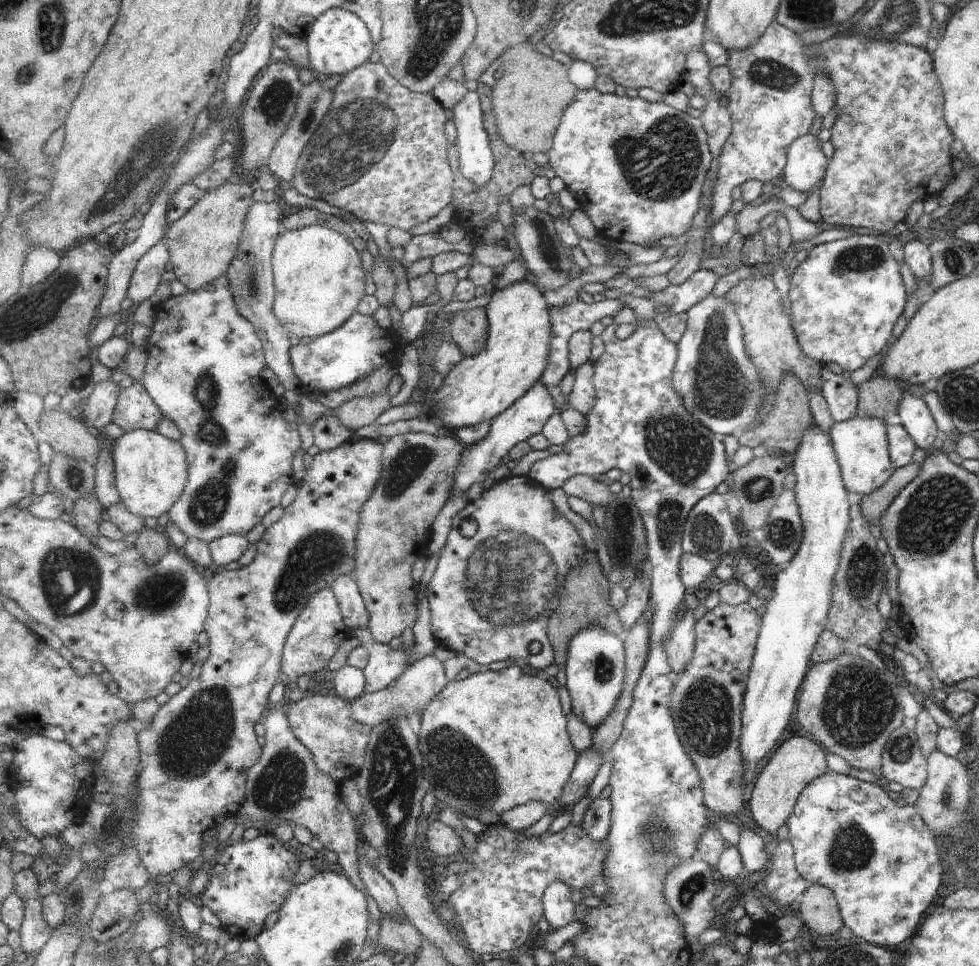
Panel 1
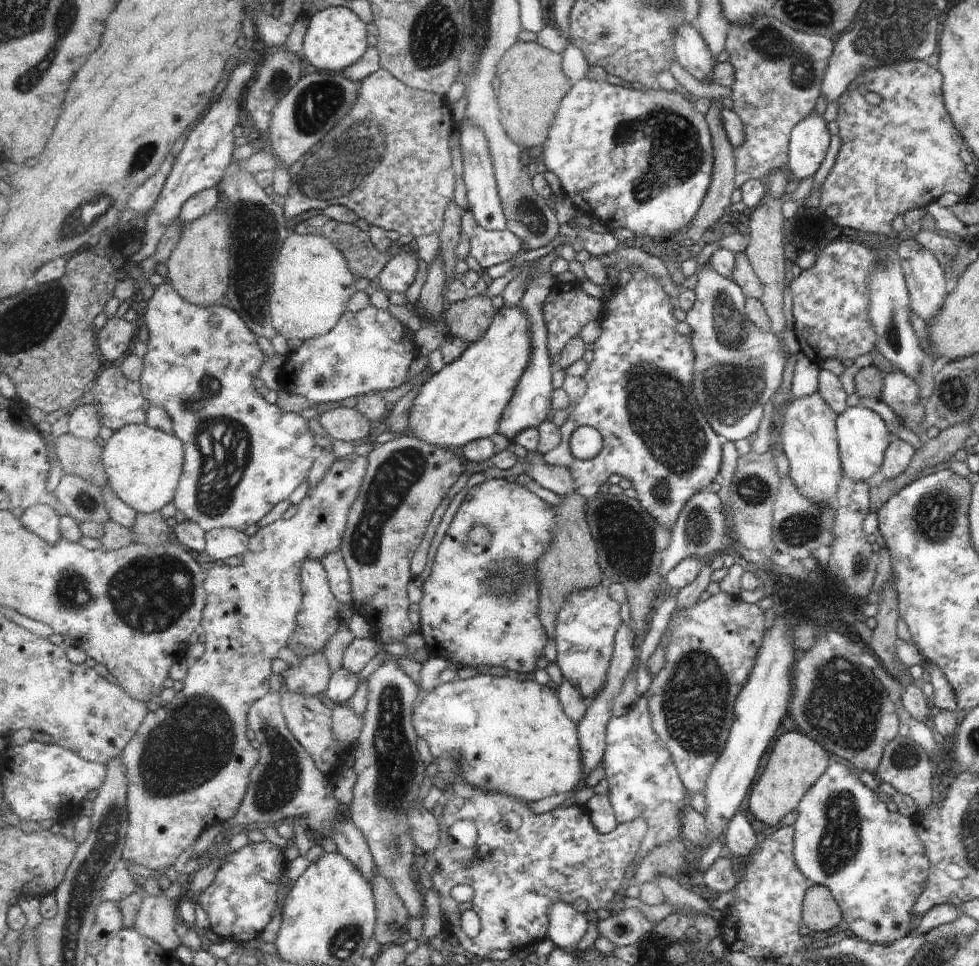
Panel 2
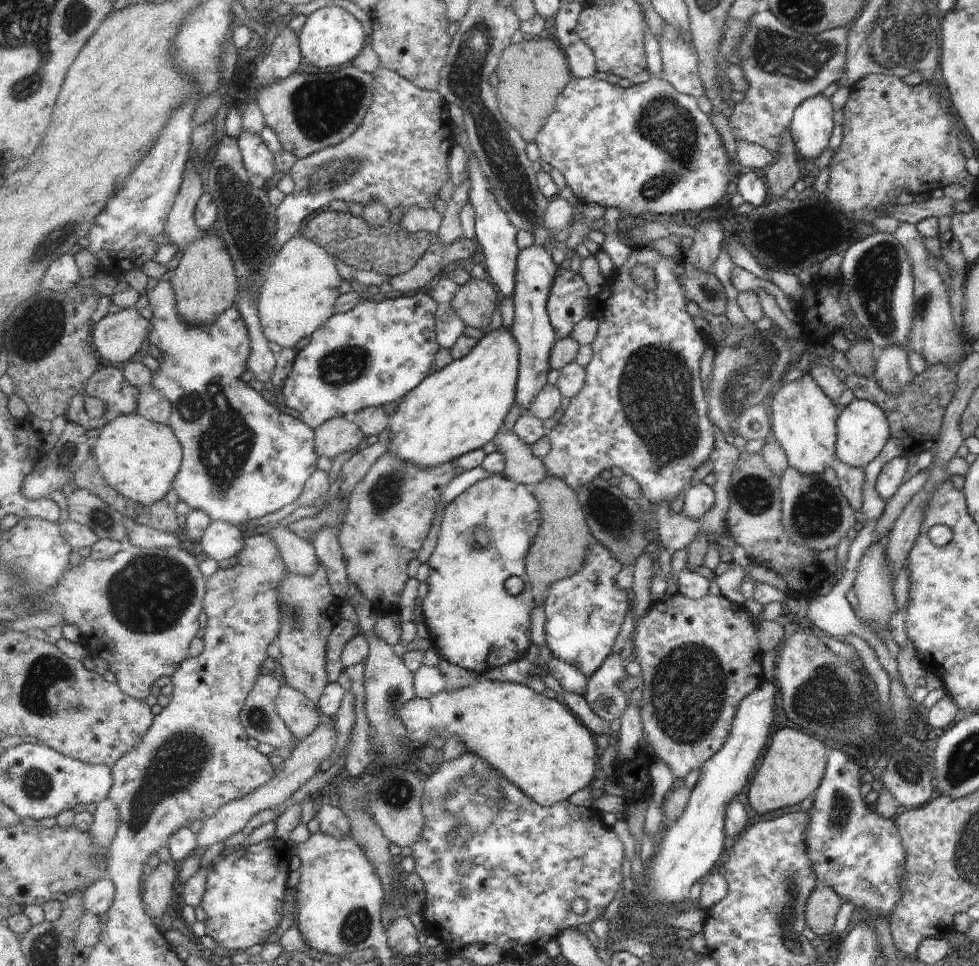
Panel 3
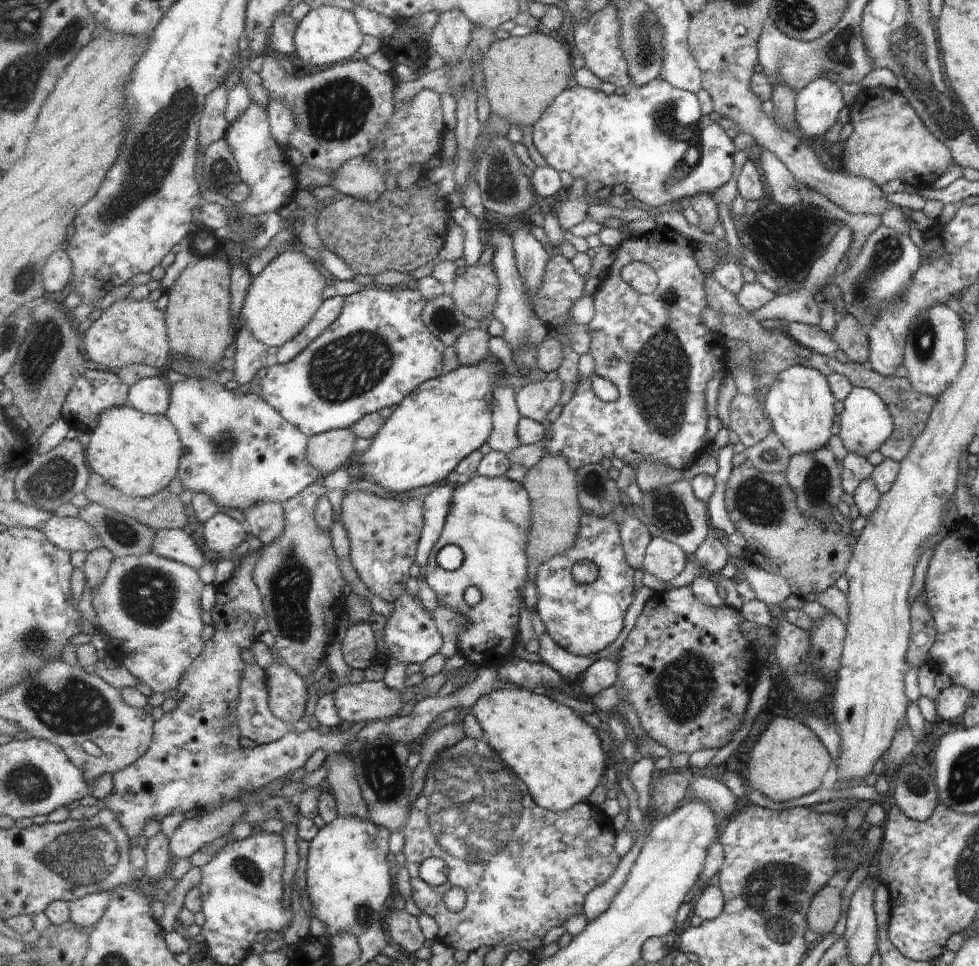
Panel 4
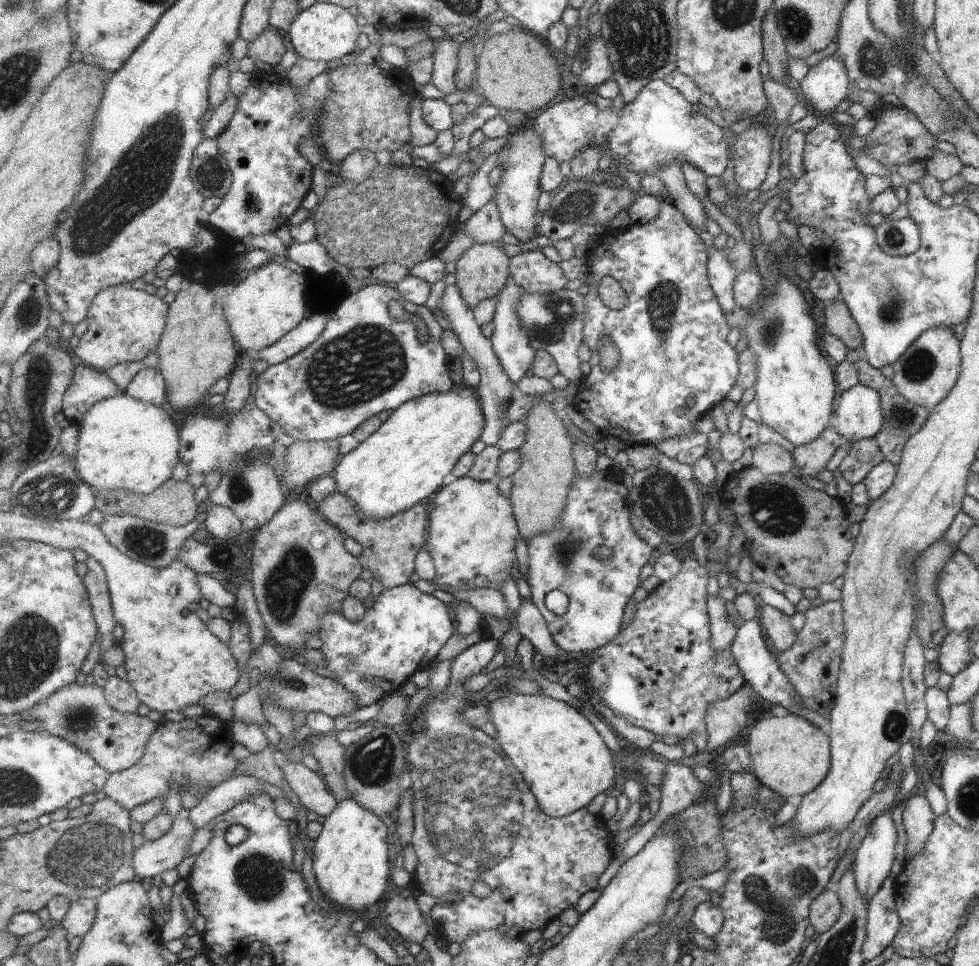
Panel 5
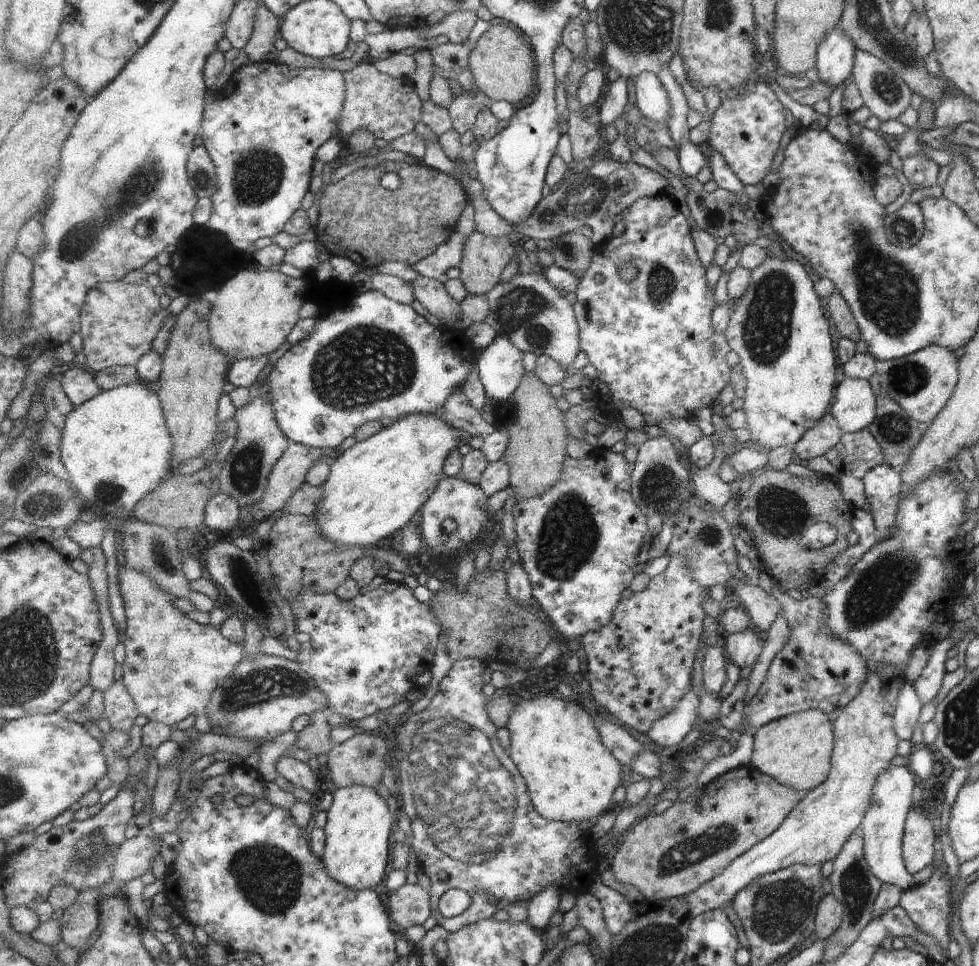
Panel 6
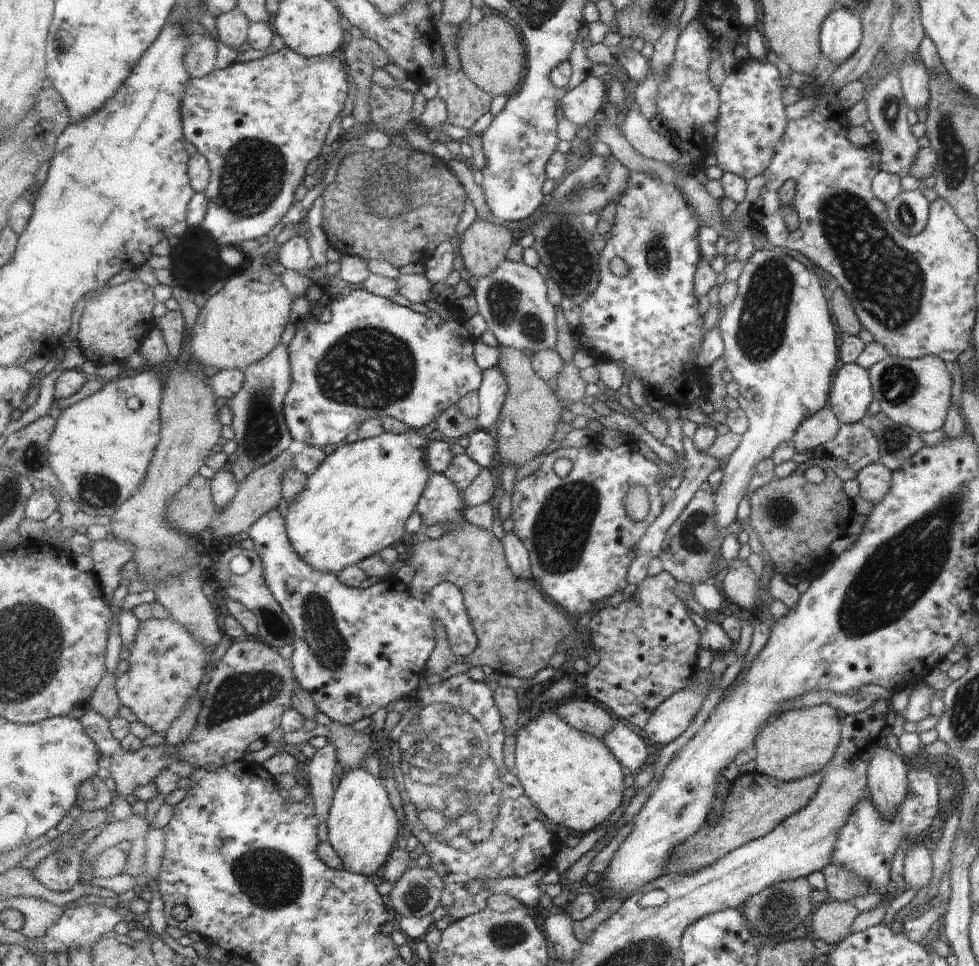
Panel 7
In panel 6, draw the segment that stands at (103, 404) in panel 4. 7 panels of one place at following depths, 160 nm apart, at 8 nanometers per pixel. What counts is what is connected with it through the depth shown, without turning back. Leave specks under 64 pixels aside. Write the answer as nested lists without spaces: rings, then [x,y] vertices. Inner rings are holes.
[[[73,367],[65,371],[61,376],[61,383],[71,409],[83,406],[104,391],[97,382],[95,372],[87,367]]]

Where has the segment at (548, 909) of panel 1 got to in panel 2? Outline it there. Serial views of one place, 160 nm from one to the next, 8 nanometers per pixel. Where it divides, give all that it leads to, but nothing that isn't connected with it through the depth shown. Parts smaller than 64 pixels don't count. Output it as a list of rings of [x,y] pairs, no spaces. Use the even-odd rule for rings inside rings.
[[[557,901],[549,909],[550,929],[548,937],[559,948],[573,948],[589,930],[589,922],[565,901]]]

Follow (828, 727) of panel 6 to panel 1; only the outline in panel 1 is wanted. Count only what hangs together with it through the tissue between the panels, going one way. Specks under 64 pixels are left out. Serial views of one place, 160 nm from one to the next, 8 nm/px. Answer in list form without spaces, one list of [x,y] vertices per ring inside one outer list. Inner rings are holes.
[[[793,736],[779,744],[759,772],[748,793],[748,810],[751,811],[751,818],[757,826],[773,834],[780,826],[787,823],[800,792],[808,786],[809,782],[827,770],[825,755],[825,749],[806,737]]]

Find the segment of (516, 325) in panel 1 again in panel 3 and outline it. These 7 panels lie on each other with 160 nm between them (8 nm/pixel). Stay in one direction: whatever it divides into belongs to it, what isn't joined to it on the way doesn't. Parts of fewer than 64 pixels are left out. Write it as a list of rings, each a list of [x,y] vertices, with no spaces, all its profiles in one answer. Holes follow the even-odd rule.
[[[501,326],[485,332],[479,344],[465,358],[452,360],[447,366],[431,373],[419,387],[398,403],[389,426],[393,437],[389,451],[397,453],[406,463],[431,468],[483,448],[485,444],[495,440],[503,429],[505,418],[516,400],[519,376],[520,344],[513,336],[511,328]]]

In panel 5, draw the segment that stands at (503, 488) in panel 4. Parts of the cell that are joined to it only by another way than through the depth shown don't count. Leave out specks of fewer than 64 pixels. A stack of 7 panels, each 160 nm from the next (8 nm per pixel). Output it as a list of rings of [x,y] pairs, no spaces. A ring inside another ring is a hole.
[[[467,476],[460,479],[450,478],[435,495],[428,496],[427,500],[430,527],[426,545],[436,564],[434,584],[456,596],[473,588],[494,588],[501,592],[503,580],[511,576],[513,562],[517,560],[515,546],[517,538],[521,538],[510,497],[500,491],[497,482],[480,481]]]

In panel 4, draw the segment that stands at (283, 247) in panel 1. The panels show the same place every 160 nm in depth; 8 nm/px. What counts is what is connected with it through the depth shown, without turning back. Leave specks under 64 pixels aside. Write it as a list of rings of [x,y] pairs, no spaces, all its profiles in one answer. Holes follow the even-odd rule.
[[[288,250],[269,263],[252,282],[242,312],[242,322],[247,323],[254,337],[267,346],[277,346],[292,341],[313,322],[324,306],[327,282],[317,270],[315,261],[300,250]]]

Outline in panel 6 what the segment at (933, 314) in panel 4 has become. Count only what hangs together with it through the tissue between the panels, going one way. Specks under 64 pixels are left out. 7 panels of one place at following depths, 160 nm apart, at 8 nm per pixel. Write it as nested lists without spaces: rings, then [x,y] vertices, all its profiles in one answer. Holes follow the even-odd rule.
[[[929,345],[890,360],[877,361],[876,372],[881,395],[885,393],[917,422],[928,425],[930,420],[945,406],[958,379],[958,360],[953,352],[941,345]]]

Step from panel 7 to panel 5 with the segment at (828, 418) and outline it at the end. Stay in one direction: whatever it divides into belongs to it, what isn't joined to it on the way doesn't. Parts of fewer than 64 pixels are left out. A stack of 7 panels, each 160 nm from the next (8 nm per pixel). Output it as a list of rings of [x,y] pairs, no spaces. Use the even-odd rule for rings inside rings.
[[[825,427],[815,440],[794,448],[791,454],[793,464],[802,476],[815,478],[817,472],[824,470],[833,452],[845,442],[833,428]]]

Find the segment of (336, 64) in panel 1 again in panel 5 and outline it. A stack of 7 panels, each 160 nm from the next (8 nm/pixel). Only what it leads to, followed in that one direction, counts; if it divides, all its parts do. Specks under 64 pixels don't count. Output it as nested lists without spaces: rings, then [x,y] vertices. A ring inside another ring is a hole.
[[[315,3],[309,10],[300,11],[290,28],[288,43],[297,54],[312,61],[333,62],[345,56],[354,56],[357,40],[361,36],[363,20],[353,16],[345,7],[327,3]]]

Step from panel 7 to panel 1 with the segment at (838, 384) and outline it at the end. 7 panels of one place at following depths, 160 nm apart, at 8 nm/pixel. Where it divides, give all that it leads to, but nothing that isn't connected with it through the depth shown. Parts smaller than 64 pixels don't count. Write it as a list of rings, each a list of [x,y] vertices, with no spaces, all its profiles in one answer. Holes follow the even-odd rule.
[[[857,412],[849,420],[833,423],[828,432],[835,460],[840,468],[840,477],[844,489],[851,498],[871,494],[883,486],[894,471],[888,457],[888,444],[884,422],[865,417]]]

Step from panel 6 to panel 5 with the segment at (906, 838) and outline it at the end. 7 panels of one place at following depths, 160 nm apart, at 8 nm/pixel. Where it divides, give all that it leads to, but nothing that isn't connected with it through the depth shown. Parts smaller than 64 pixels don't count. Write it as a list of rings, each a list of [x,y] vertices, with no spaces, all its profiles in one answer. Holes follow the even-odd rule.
[[[921,794],[909,795],[907,800],[904,800],[903,810],[901,810],[902,825],[907,837],[906,861],[911,855],[919,852],[922,844],[926,841],[928,834],[932,829],[932,822],[935,815],[925,796]]]

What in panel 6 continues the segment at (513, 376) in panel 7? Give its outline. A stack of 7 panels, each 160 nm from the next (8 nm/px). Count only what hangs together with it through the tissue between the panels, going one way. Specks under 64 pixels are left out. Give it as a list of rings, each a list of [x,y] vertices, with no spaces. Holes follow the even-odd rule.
[[[525,372],[519,388],[510,400],[514,403],[513,421],[504,427],[509,444],[502,460],[511,468],[510,489],[517,500],[529,500],[551,490],[563,478],[563,464],[567,455],[567,427],[565,416],[557,400],[551,396],[549,386],[536,372]]]

